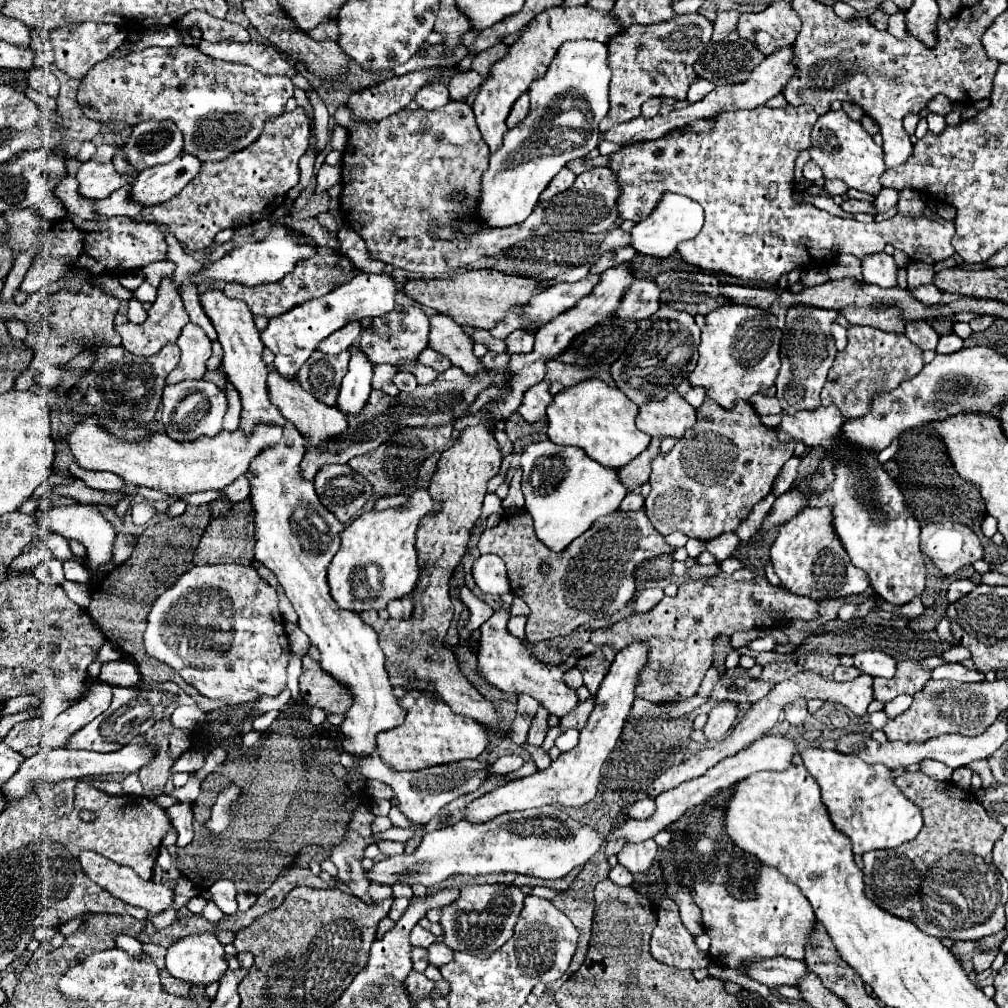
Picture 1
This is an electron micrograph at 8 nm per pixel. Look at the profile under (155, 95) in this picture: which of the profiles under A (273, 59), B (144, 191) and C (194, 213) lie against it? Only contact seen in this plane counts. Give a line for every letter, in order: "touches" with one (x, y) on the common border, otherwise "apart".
A: touches (242, 63)
B: touches (193, 156)
C: touches (249, 145)

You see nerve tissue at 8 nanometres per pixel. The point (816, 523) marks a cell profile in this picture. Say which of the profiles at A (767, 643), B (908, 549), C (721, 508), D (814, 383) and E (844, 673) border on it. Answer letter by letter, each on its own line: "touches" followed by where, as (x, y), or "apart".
A: apart
B: touches (841, 543)
C: apart
D: apart
E: apart

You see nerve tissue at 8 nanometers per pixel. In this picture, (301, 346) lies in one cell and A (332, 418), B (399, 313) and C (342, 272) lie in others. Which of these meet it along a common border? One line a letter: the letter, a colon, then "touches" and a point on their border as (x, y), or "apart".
A: touches (282, 377)
B: touches (386, 314)
C: touches (317, 297)

